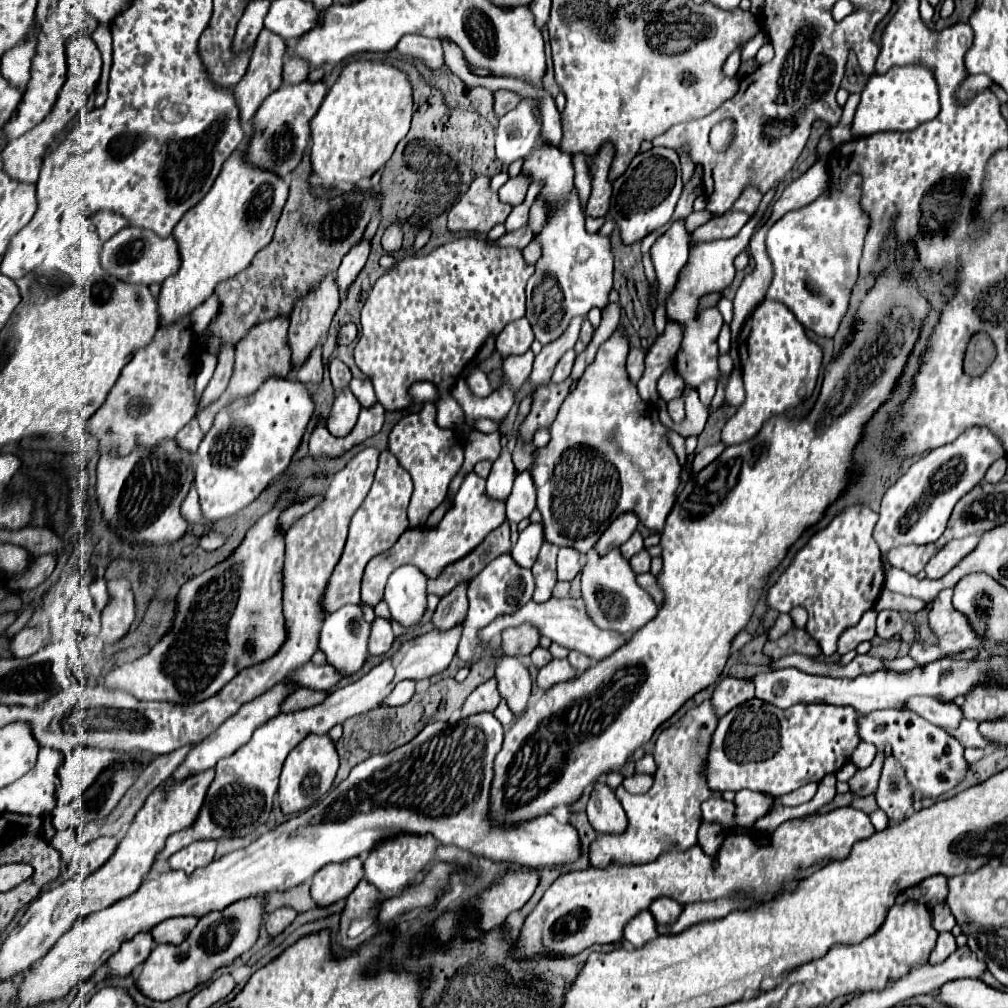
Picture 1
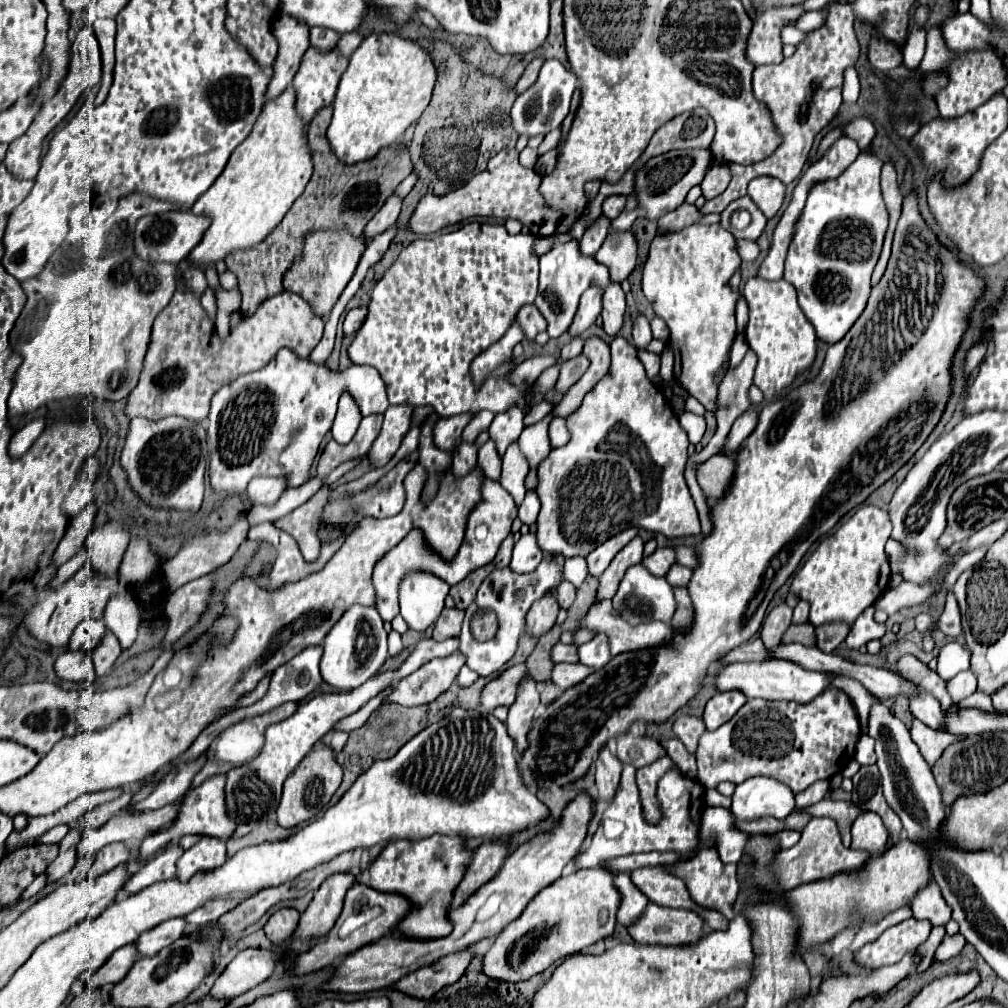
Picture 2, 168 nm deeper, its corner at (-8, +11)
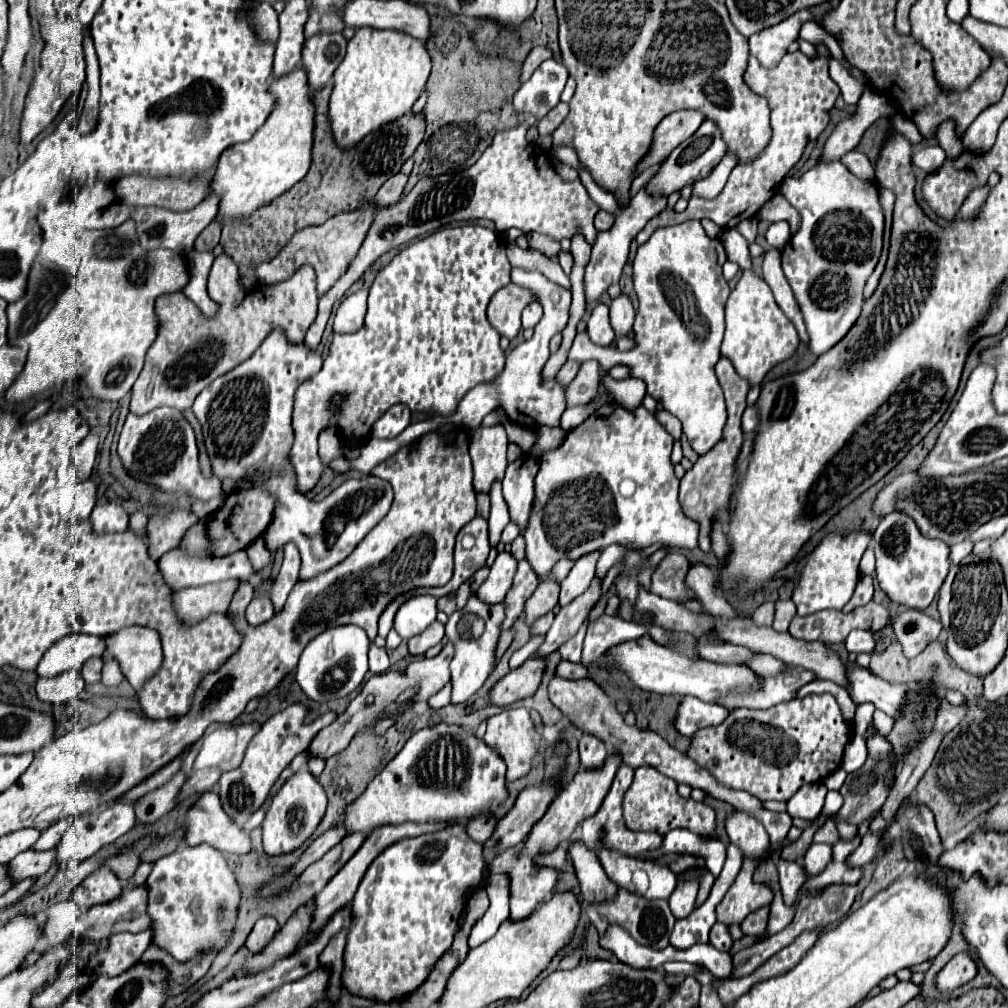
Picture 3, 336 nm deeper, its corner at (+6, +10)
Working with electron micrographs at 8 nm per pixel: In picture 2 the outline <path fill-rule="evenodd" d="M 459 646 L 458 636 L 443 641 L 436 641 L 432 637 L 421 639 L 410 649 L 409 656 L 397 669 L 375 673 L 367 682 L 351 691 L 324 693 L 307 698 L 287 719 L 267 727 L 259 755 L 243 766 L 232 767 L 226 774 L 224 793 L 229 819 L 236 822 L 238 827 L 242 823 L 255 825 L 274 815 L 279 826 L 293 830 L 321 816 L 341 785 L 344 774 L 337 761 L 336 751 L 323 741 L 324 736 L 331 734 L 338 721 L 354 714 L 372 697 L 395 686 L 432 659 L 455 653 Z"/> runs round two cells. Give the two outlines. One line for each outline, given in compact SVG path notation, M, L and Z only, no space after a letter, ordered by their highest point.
M458 636L443 641L436 641L432 637L421 639L417 645L410 649L409 656L397 669L375 673L367 679L367 682L351 691L324 693L324 695L319 694L313 698L307 698L287 719L267 727L264 733L264 744L259 755L243 766L232 767L226 774L224 793L229 819L236 822L238 827L242 823L255 825L273 817L278 809L283 785L288 775L299 766L299 762L302 762L303 758L306 758L307 753L311 752L311 748L322 742L326 734L331 734L338 721L354 714L372 697L379 695L390 686L395 686L410 673L418 671L419 667L425 663L455 653L459 646Z
M324 741L316 744L284 782L279 806L274 815L278 825L293 830L304 822L321 816L341 785L343 774L343 768L337 761L336 751L333 751L330 744Z

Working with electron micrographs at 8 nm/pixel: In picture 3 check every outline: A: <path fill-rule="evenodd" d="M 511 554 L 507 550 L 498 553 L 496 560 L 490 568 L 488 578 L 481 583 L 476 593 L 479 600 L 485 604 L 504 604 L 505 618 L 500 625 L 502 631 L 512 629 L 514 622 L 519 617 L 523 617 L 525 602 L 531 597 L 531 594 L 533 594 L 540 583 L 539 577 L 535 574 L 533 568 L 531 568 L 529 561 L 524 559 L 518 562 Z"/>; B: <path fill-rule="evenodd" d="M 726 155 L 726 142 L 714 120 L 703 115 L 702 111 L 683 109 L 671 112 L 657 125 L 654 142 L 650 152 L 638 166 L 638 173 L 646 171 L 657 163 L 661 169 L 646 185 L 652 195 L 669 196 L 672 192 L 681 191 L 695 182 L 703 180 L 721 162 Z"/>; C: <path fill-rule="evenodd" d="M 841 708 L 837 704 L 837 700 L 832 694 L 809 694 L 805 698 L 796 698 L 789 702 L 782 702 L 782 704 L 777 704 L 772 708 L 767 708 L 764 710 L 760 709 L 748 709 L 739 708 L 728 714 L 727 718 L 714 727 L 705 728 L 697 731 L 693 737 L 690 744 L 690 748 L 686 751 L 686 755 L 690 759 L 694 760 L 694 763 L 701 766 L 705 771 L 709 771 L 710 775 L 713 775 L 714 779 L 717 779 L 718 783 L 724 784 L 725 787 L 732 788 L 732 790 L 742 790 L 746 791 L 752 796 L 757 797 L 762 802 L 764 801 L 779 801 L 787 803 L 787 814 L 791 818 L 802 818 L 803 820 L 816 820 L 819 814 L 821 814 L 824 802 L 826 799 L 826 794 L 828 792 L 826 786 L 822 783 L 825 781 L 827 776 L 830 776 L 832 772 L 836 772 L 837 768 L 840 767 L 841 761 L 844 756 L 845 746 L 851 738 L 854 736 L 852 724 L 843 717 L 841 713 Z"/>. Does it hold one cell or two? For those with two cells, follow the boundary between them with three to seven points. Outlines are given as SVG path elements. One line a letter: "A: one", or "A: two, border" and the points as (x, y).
A: two, border (518, 562), (511, 582), (502, 602)
B: two, border (706, 117), (700, 123), (700, 126), (687, 139), (681, 141), (662, 162)
C: two, border (821, 782), (804, 784), (787, 802)

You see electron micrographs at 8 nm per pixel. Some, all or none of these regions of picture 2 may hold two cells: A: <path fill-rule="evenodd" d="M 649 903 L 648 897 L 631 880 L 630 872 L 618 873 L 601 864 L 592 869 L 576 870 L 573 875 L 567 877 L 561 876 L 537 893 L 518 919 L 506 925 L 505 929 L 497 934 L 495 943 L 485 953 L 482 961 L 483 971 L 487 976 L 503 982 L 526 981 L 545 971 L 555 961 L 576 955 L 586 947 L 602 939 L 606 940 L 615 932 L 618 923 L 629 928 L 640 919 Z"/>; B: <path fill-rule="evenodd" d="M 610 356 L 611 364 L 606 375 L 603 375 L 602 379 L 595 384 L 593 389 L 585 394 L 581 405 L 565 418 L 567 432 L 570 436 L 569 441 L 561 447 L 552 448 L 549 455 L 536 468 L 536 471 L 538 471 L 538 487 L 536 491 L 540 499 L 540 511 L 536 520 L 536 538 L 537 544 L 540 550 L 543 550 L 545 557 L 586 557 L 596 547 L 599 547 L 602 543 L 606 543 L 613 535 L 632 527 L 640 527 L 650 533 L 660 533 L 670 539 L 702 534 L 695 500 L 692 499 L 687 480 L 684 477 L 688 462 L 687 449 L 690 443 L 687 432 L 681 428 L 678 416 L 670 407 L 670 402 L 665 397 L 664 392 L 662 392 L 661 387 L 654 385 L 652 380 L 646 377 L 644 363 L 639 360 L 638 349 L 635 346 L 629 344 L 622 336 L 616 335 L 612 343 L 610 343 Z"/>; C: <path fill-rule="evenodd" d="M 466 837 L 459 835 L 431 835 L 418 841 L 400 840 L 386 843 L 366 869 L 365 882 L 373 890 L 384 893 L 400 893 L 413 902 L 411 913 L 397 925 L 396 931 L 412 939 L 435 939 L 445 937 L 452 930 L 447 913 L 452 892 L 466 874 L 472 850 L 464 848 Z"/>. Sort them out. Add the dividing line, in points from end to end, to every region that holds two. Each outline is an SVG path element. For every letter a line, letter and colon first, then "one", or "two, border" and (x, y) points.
A: two, border (619, 873), (613, 880), (621, 895), (616, 915), (618, 922)
B: one
C: one

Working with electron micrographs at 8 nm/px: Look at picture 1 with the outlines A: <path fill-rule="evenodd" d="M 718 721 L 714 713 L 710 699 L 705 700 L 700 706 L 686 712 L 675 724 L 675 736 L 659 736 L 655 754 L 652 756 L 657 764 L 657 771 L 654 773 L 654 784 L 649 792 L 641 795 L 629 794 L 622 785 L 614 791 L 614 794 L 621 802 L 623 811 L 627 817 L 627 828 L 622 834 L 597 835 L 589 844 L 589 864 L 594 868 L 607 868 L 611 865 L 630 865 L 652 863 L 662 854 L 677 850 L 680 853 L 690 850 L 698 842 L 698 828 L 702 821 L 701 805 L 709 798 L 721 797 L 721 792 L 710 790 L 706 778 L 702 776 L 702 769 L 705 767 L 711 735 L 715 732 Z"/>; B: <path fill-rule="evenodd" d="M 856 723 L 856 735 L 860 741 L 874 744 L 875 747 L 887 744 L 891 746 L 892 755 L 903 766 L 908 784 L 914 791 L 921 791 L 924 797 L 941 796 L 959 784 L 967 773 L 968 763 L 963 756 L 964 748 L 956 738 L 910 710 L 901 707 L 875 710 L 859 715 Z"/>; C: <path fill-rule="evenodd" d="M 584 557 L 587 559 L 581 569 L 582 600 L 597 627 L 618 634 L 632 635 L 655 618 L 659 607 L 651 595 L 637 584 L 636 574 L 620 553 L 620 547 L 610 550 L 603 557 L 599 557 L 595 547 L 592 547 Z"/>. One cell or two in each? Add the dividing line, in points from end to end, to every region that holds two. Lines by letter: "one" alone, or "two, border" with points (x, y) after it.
A: one
B: one
C: one

